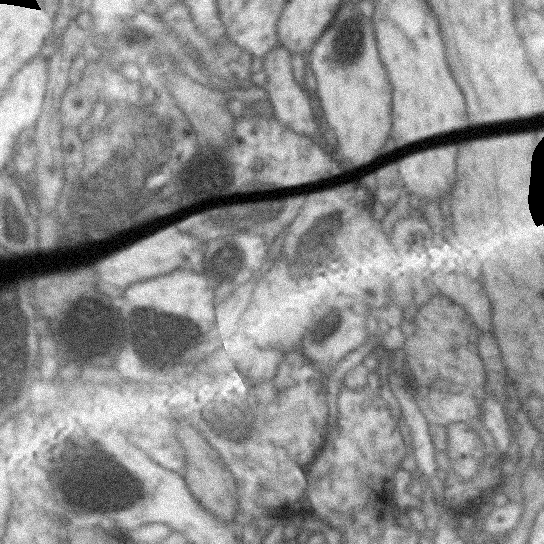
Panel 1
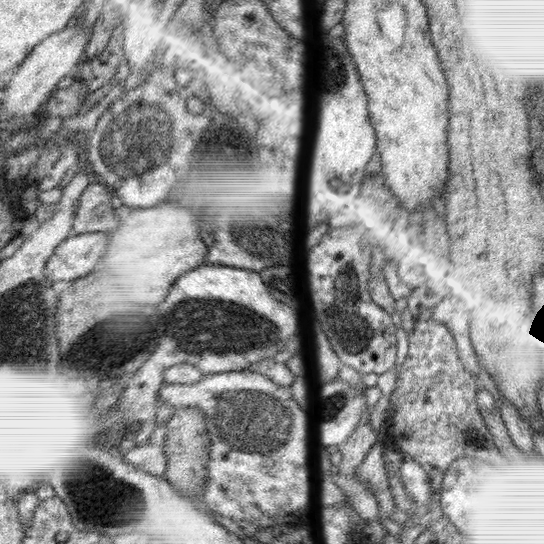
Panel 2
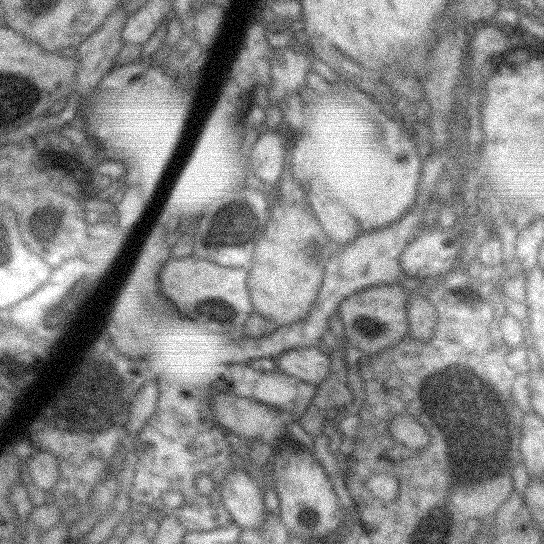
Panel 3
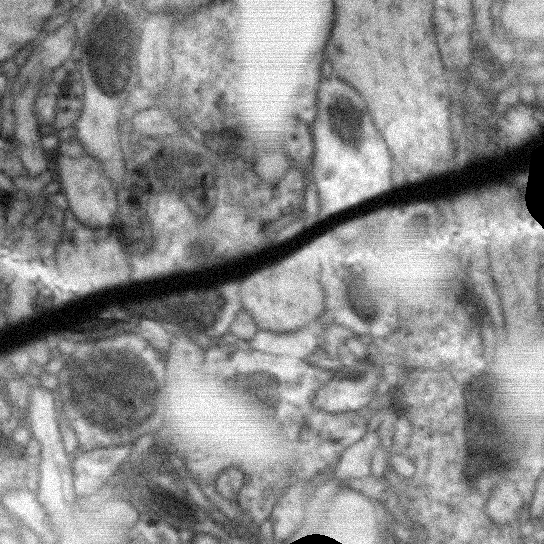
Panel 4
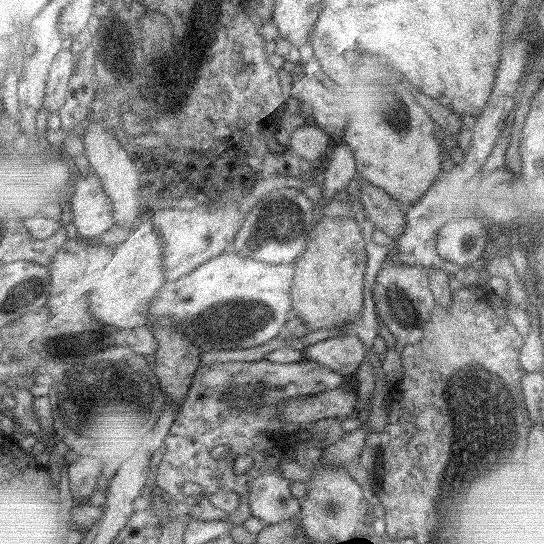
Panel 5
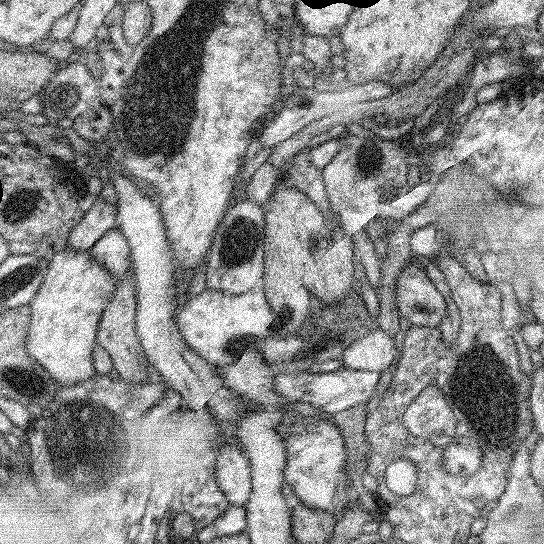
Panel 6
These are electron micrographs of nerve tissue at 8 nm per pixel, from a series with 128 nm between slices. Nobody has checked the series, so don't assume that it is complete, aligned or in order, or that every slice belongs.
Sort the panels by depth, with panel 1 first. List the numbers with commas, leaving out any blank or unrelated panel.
1, 2, 4, 5, 3, 6

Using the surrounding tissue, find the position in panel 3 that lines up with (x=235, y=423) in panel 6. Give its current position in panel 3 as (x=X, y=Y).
(x=216, y=421)

